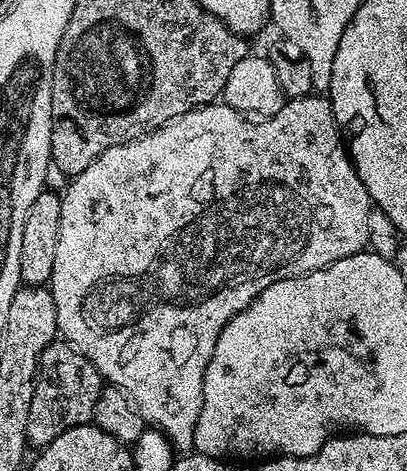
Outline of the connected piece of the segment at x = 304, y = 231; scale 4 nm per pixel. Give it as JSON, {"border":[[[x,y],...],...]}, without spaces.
{"border":[[[308,95],[286,100],[285,106],[278,111],[275,116],[258,121],[250,119],[246,114],[240,113],[238,109],[233,109],[226,103],[198,105],[195,109],[187,110],[182,117],[174,117],[172,121],[168,121],[165,125],[153,129],[150,133],[144,133],[143,136],[131,139],[122,145],[110,145],[107,151],[103,151],[98,155],[80,175],[72,178],[72,180],[68,182],[69,186],[67,186],[66,189],[63,189],[63,196],[61,198],[61,218],[59,219],[59,248],[55,251],[53,277],[48,283],[48,288],[51,290],[53,298],[55,299],[58,334],[60,334],[64,340],[68,341],[74,349],[79,350],[83,356],[87,359],[91,359],[91,363],[95,363],[95,367],[100,371],[102,378],[104,378],[108,384],[117,385],[121,388],[121,390],[133,400],[133,405],[139,411],[141,418],[150,426],[161,430],[162,433],[169,438],[174,450],[189,451],[193,449],[195,423],[199,423],[199,411],[203,407],[203,375],[205,374],[207,363],[215,351],[215,343],[219,339],[223,327],[227,327],[227,323],[230,319],[239,311],[246,309],[261,292],[267,287],[271,287],[271,283],[282,281],[288,277],[298,277],[299,275],[310,273],[311,271],[319,271],[323,267],[330,265],[332,261],[347,259],[351,255],[362,252],[362,250],[368,246],[369,210],[371,208],[369,192],[364,183],[359,179],[356,169],[353,168],[352,161],[349,160],[349,149],[346,148],[342,142],[342,146],[337,142],[337,133],[339,137],[339,122],[337,118],[333,116],[333,104],[329,102],[328,96],[325,95]]]}

